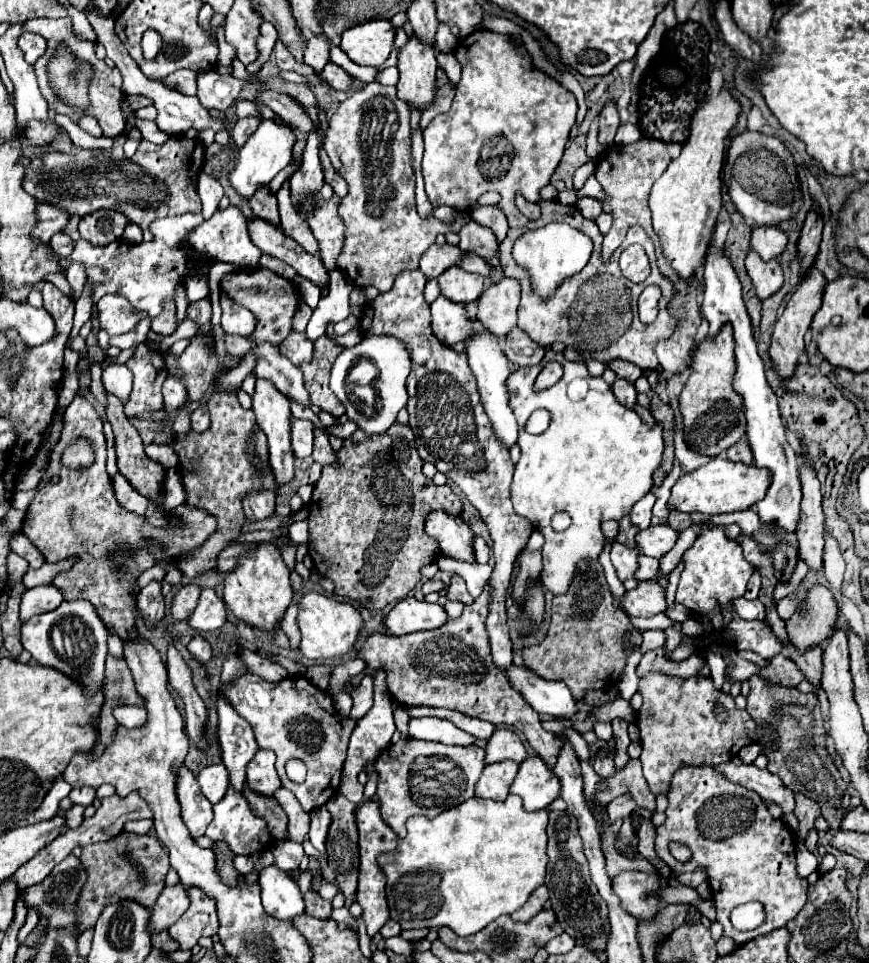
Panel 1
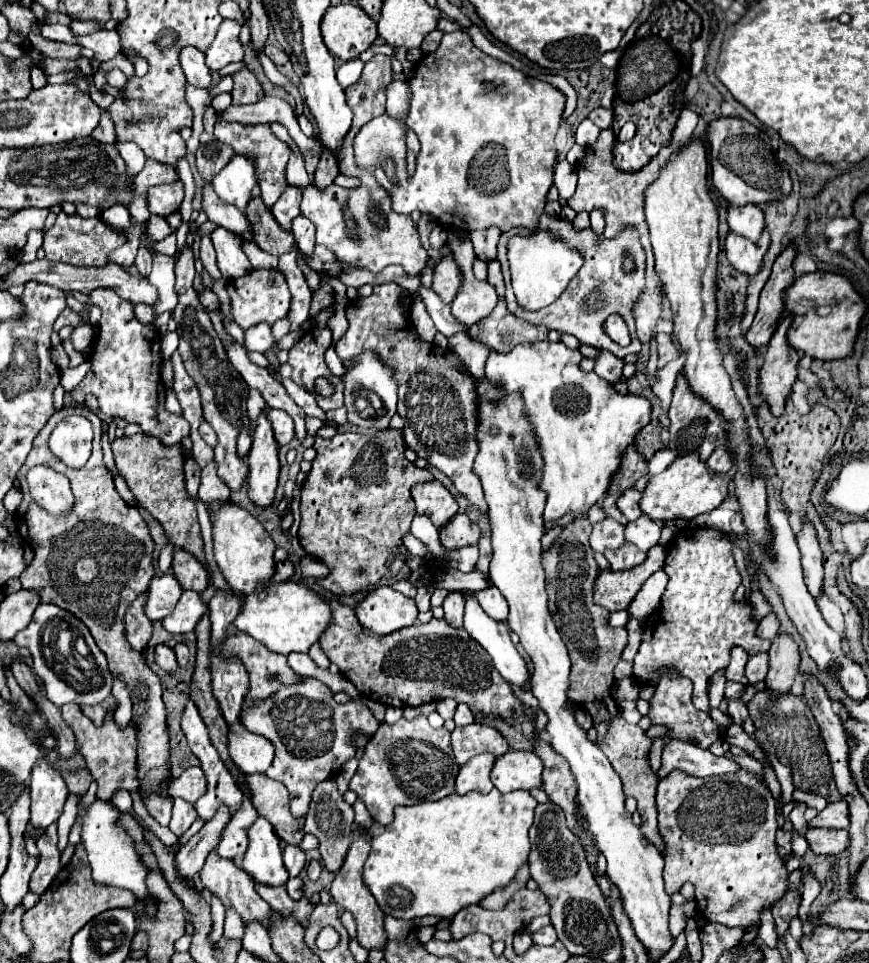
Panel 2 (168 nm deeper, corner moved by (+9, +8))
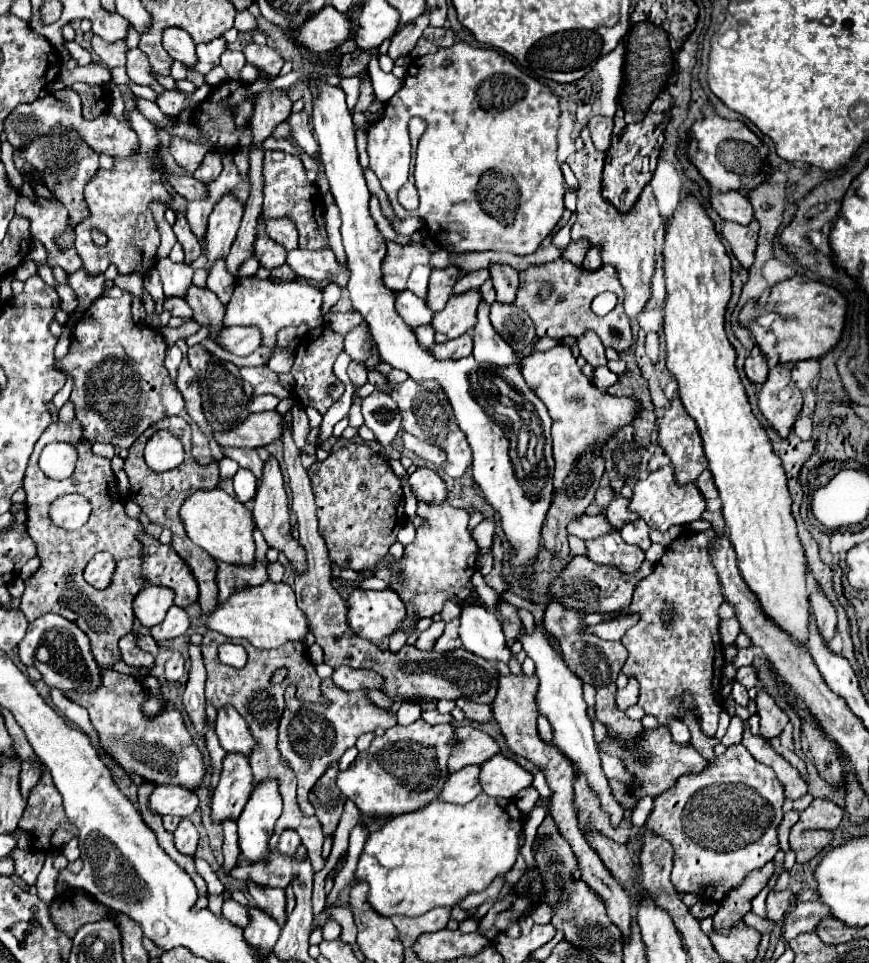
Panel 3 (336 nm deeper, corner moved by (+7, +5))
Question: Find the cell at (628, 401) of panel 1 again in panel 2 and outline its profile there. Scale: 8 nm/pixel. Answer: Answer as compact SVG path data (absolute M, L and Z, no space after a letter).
M600 349L598 357L594 359L594 373L602 379L606 379L608 383L620 381L622 379L622 365L624 361L620 361L616 355L612 355L606 349Z

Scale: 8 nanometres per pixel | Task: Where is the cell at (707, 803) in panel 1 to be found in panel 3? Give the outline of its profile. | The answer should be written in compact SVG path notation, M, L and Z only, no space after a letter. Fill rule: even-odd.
M742 744L730 746L726 752L734 754L722 754L718 756L708 770L702 774L686 774L680 776L674 788L666 790L662 796L654 798L654 810L650 818L646 820L646 826L666 838L674 846L674 868L672 868L672 884L680 894L692 892L700 898L708 898L712 902L724 902L730 892L738 886L742 886L744 878L760 870L766 862L770 862L778 846L778 824L782 822L782 804L784 804L784 788L774 776L772 768L766 768L766 764L758 764L748 752L744 752ZM746 766L746 780L736 780L736 776L744 776L742 770Z

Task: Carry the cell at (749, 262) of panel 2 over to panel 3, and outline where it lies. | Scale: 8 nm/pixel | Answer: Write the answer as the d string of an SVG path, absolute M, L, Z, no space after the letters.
M754 220L748 226L724 222L722 234L728 240L732 254L738 258L742 268L750 270L750 266L754 264L754 248L756 248L756 242L758 242L758 222Z

